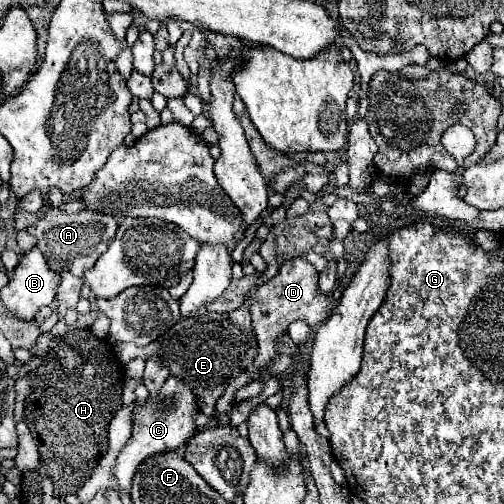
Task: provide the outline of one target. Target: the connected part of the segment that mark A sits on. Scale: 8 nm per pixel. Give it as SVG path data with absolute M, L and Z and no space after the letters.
M50 207L46 211L46 217L28 227L28 233L32 233L38 239L38 247L54 271L66 269L72 275L82 277L82 273L90 269L98 261L98 257L108 249L110 241L116 235L116 229L118 221L110 215L102 215L96 211L80 211L68 215L62 213L58 207Z

